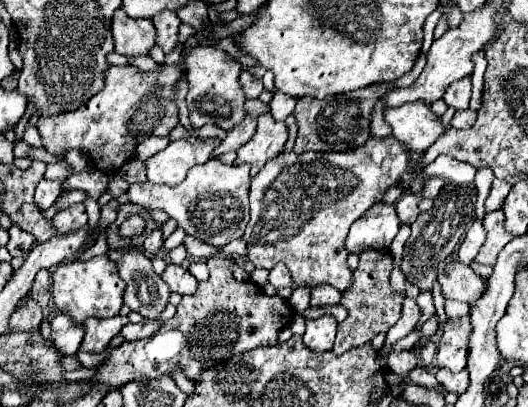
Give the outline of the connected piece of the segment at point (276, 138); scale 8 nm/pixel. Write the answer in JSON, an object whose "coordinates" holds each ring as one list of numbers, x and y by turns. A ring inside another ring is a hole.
{"coordinates":[[260,114,256,134,238,150,238,158,234,164,250,164,252,174,258,174,262,166,278,156,284,148,284,142,288,138,286,122,276,122,272,114]]}

